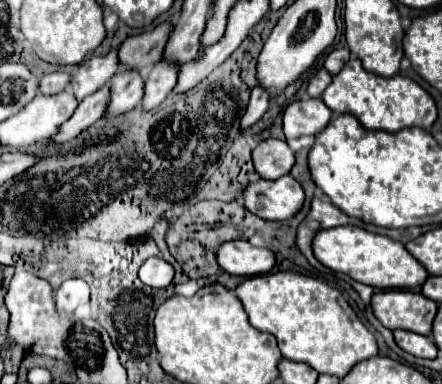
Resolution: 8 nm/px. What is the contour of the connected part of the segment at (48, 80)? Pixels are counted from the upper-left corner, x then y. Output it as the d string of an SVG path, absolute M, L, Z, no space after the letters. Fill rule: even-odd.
M51 73L51 75L45 75L39 79L39 93L43 95L55 95L55 93L61 93L67 89L69 85L69 77L67 73Z

